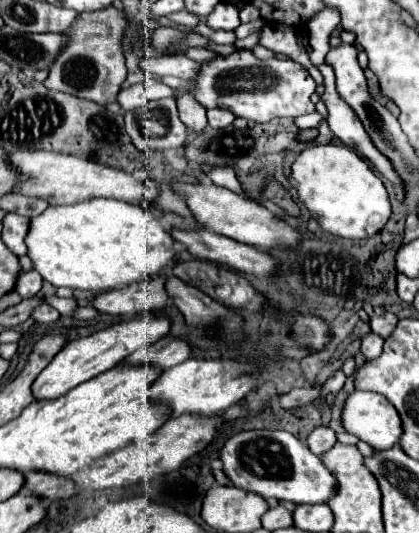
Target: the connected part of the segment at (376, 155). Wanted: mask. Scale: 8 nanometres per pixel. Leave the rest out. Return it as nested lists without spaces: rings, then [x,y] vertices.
[[[321,64],[317,66],[319,72],[323,74],[323,84],[325,84],[325,92],[321,96],[323,104],[327,106],[327,122],[333,130],[333,134],[337,138],[341,138],[343,144],[359,150],[365,158],[369,158],[377,168],[379,172],[391,180],[391,184],[395,186],[395,194],[397,196],[403,196],[403,182],[401,178],[395,174],[391,162],[373,146],[371,138],[367,136],[365,128],[361,126],[357,114],[353,114],[353,108],[349,104],[345,104],[341,100],[341,96],[337,94],[337,88],[335,88],[335,74],[333,74],[333,68],[329,64]]]

